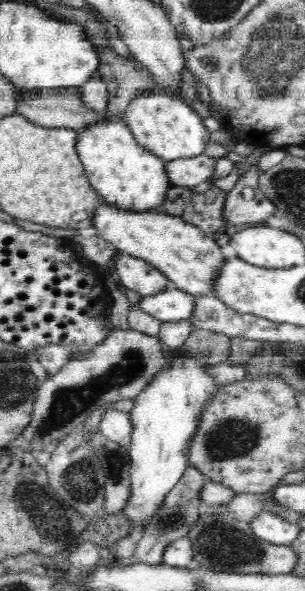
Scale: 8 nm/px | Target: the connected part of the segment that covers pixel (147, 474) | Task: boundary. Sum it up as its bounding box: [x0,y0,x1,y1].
[122,357,221,539]

